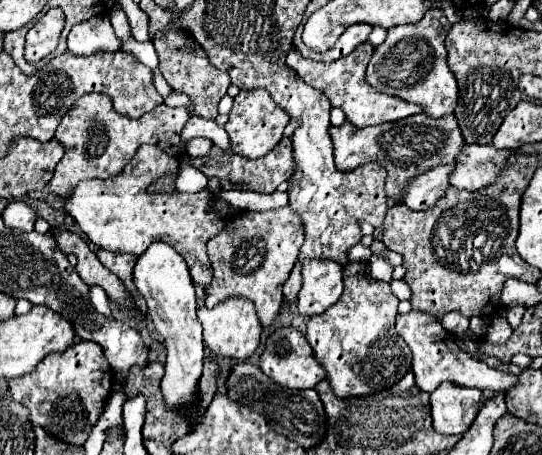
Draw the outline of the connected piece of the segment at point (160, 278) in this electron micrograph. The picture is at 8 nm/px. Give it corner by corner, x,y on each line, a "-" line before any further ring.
153,242
143,256
137,258
133,268
133,282
137,292
147,302
147,314
151,316
157,332
163,336
167,346
167,362
165,376
161,380
161,392
167,408
185,414
191,422
191,432
201,424
205,410
199,406
199,378
203,372
205,346
203,346
203,330
197,320
195,306
195,290
181,254
175,252
169,244

